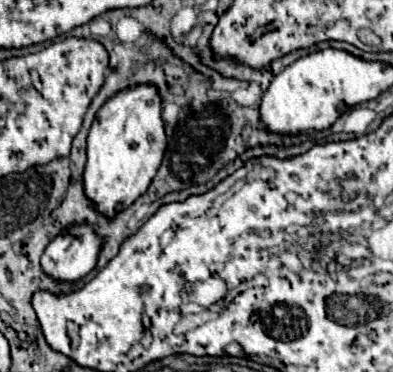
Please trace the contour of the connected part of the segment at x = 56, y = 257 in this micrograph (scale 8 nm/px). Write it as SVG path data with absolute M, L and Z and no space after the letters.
M72 226L42 254L42 270L56 282L78 282L94 266L102 240L90 226Z

